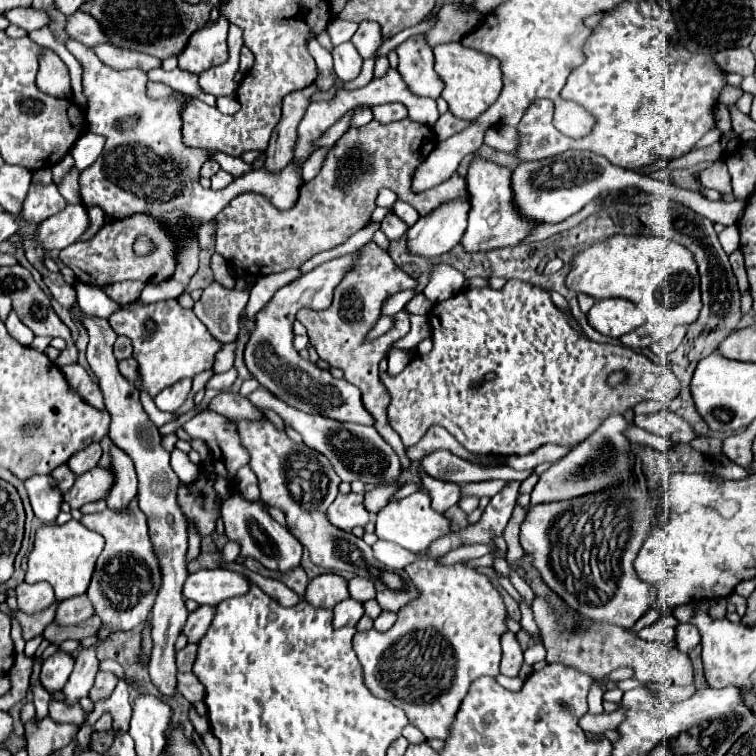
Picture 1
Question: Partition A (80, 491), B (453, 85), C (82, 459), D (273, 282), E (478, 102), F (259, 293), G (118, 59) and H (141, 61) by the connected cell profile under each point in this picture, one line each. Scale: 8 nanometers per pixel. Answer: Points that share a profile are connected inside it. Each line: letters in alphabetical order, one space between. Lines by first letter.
A
B E
C
D F
G H

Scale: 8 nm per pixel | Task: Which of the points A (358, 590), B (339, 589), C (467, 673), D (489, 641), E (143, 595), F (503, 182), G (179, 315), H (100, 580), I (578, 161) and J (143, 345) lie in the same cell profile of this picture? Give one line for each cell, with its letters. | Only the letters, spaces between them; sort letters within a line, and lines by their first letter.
A
B
C D
E H
F
G J
I

